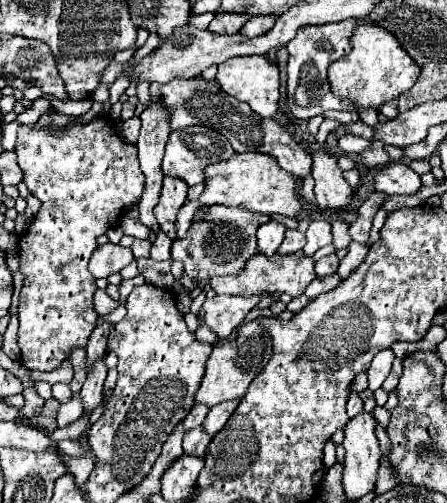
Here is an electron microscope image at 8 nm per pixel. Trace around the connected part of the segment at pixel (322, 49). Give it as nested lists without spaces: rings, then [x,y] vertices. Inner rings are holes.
[[[354,19],[330,23],[330,25],[308,25],[298,31],[298,35],[286,43],[290,53],[288,59],[288,107],[294,117],[310,119],[322,115],[328,109],[348,111],[352,103],[346,99],[336,99],[328,85],[328,67],[350,51],[350,37],[354,33]]]

